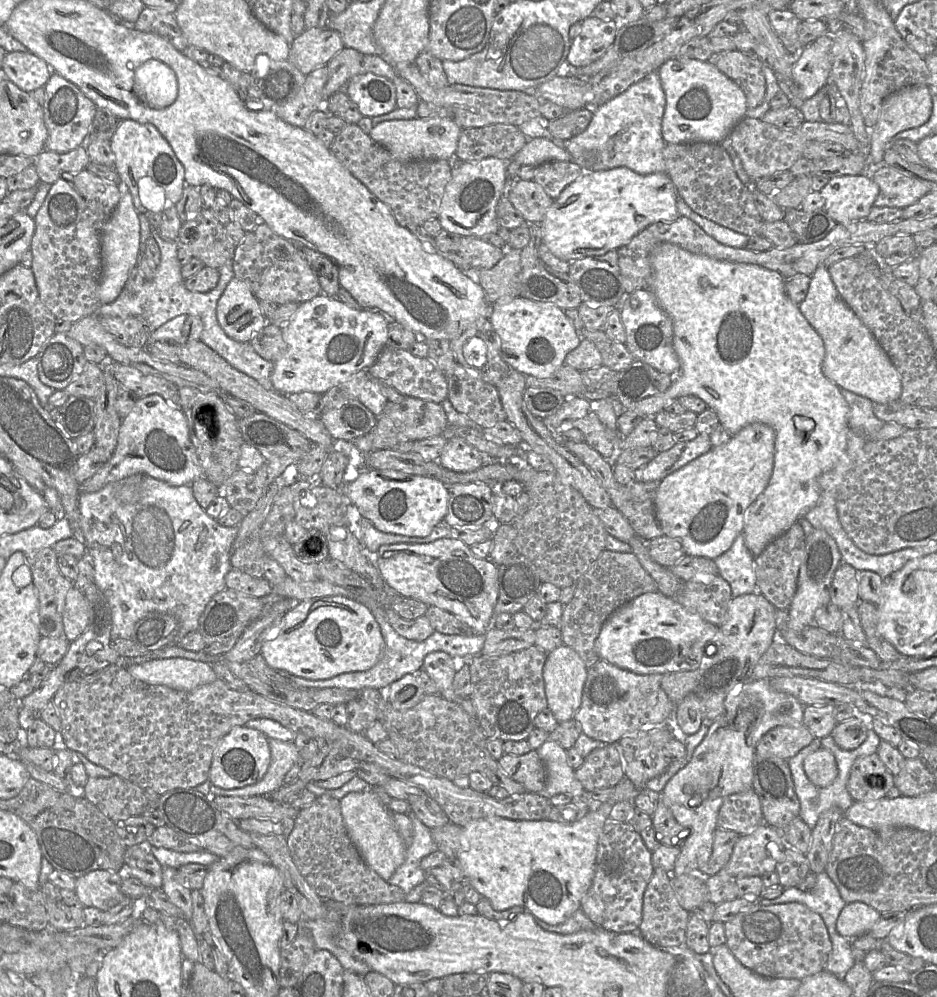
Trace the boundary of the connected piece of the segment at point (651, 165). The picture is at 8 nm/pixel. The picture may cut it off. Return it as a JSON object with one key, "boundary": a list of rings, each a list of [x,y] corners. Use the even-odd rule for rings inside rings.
{"boundary":[[[652,71],[640,81],[629,86],[623,93],[594,108],[588,127],[579,135],[564,141],[564,148],[571,155],[571,161],[578,164],[584,172],[607,170],[616,167],[627,167],[642,175],[666,172],[663,161],[665,141],[661,132],[665,102],[665,93],[658,71]]]}

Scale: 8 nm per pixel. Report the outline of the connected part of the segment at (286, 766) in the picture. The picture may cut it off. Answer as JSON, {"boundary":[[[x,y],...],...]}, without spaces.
{"boundary":[[[268,738],[271,750],[271,763],[265,776],[259,782],[242,788],[225,789],[242,795],[263,796],[284,785],[286,773],[296,764],[302,762],[299,751],[293,741],[283,742],[278,739]]]}

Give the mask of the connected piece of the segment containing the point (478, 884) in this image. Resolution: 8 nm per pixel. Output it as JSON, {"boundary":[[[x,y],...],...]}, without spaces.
{"boundary":[[[624,777],[615,787],[610,801],[572,824],[550,820],[511,820],[502,817],[482,818],[462,827],[458,860],[469,882],[481,895],[489,900],[496,911],[512,907],[524,907],[536,919],[551,925],[565,922],[581,908],[581,902],[590,888],[595,875],[598,840],[603,827],[609,821],[613,805],[621,801],[633,802],[639,790],[631,780]]]}

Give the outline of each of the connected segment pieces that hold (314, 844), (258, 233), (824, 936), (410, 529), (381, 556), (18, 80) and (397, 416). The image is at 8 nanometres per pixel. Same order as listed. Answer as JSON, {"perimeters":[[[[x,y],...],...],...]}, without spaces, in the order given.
{"perimeters":[[[[321,795],[309,806],[300,809],[294,820],[294,827],[287,836],[286,841],[293,862],[299,872],[322,900],[334,900],[345,905],[375,905],[404,901],[406,894],[402,889],[382,879],[362,859],[348,837],[338,799],[328,795]]],[[[264,221],[253,231],[247,232],[240,244],[236,246],[233,271],[234,277],[243,280],[259,301],[276,302],[278,305],[290,302],[304,303],[322,293],[320,283],[310,265],[302,256],[299,246],[273,232]]],[[[759,900],[724,924],[726,943],[745,967],[765,977],[804,979],[824,970],[832,942],[822,917],[801,903],[762,905]]],[[[367,469],[355,481],[344,483],[340,490],[348,502],[354,504],[376,529],[384,533],[426,537],[447,514],[448,488],[432,477],[411,475],[393,469]]],[[[442,538],[424,544],[387,544],[380,546],[376,553],[381,576],[401,596],[448,611],[479,635],[484,635],[492,626],[498,598],[498,565],[489,558],[475,557],[462,541]]],[[[29,51],[6,52],[1,69],[5,78],[29,93],[44,87],[53,73],[42,58]]],[[[405,397],[401,402],[388,401],[383,414],[411,441],[442,435],[449,425],[440,403],[414,397]]]]}

